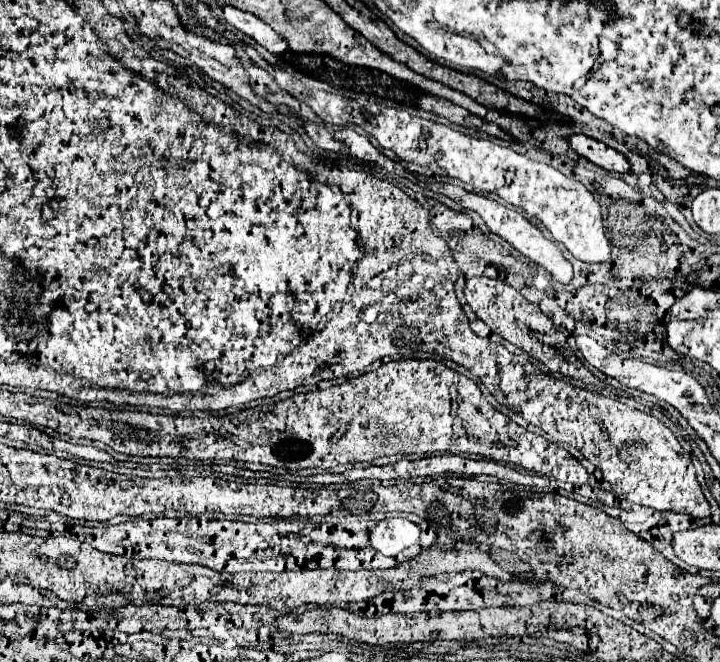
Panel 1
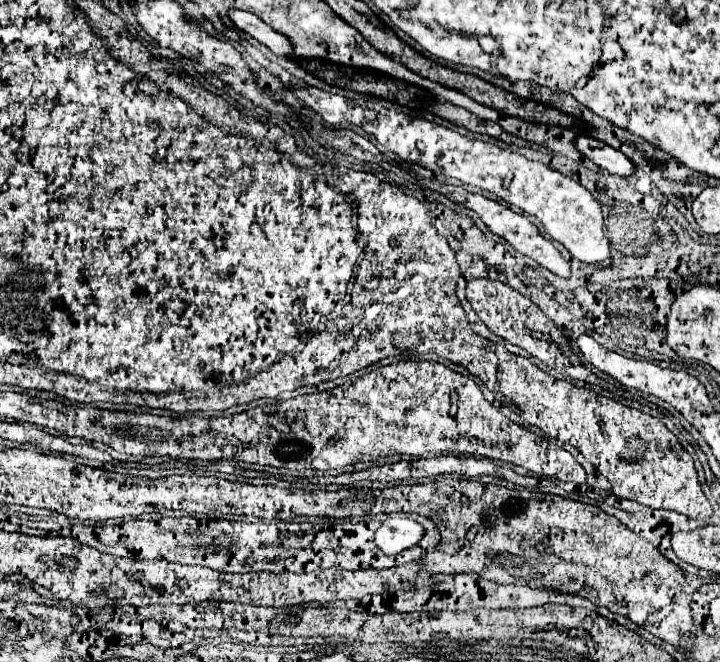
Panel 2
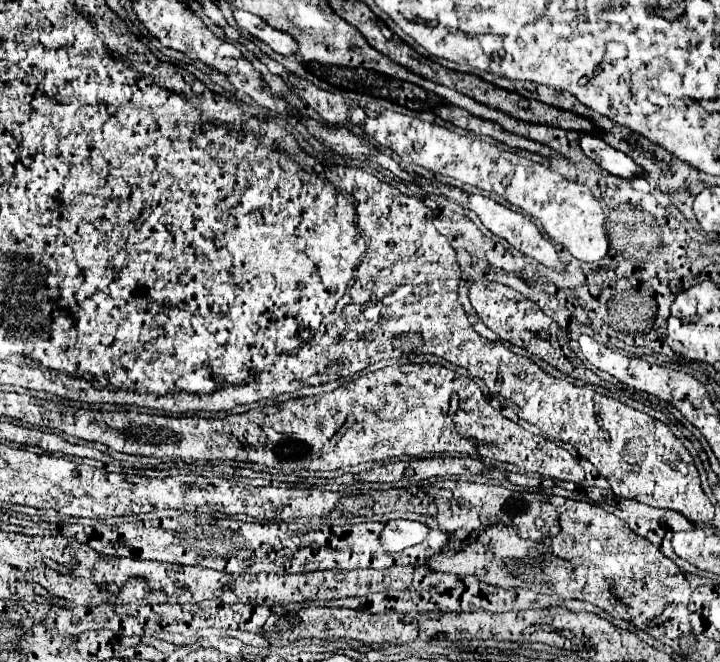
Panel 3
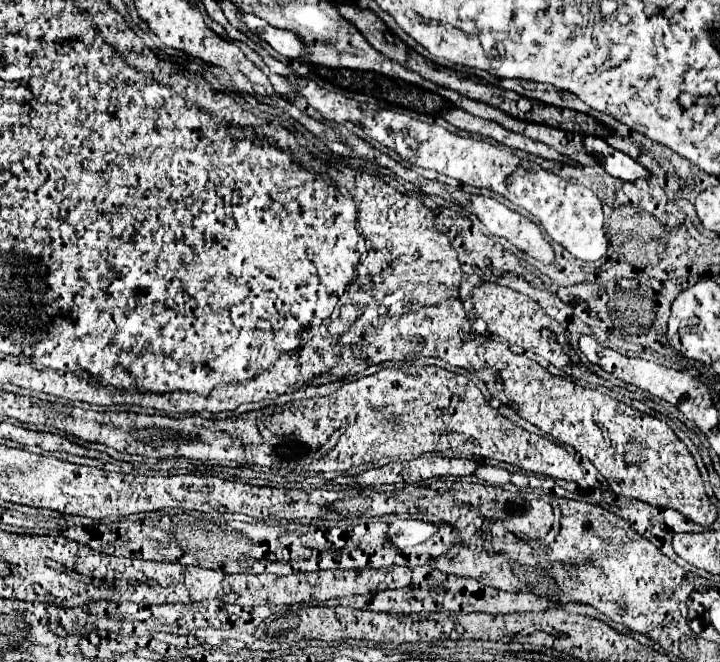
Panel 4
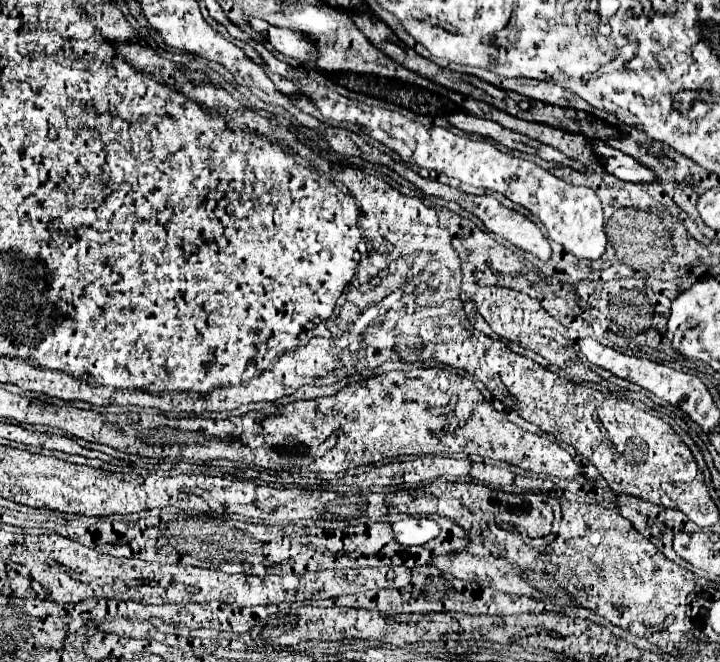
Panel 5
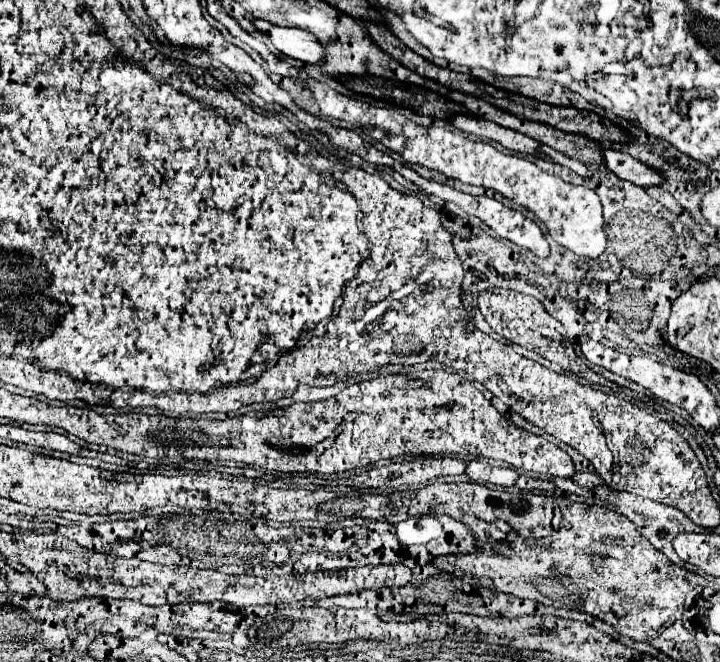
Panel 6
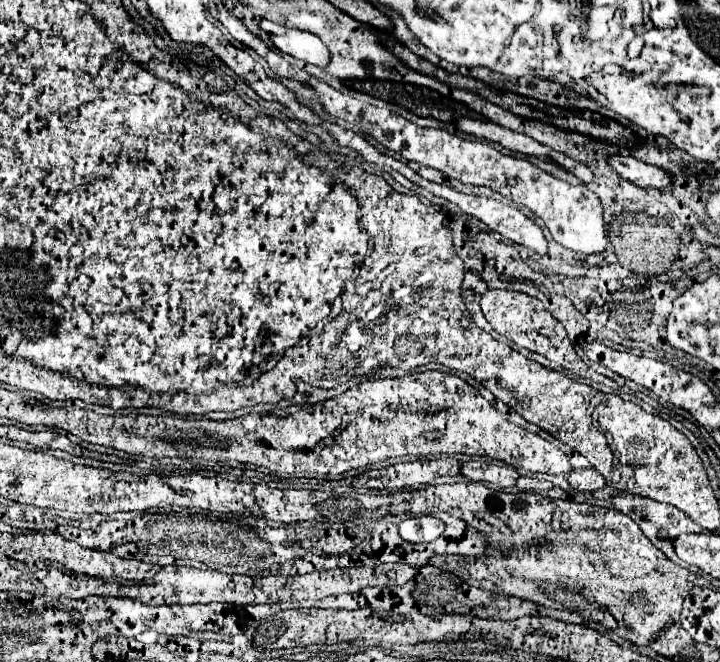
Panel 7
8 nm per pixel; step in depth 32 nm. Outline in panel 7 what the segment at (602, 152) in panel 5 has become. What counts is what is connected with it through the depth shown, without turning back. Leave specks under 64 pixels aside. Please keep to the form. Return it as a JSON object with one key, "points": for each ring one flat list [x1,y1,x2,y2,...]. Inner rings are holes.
{"points":[[622,150,622,154,618,154,618,156,610,156,608,164,622,178,634,182,636,186,650,186,650,188,662,190,662,188,674,184,674,176,668,170,658,168,658,166,650,166,650,164,644,164,644,162,632,158,628,154,628,150]]}

